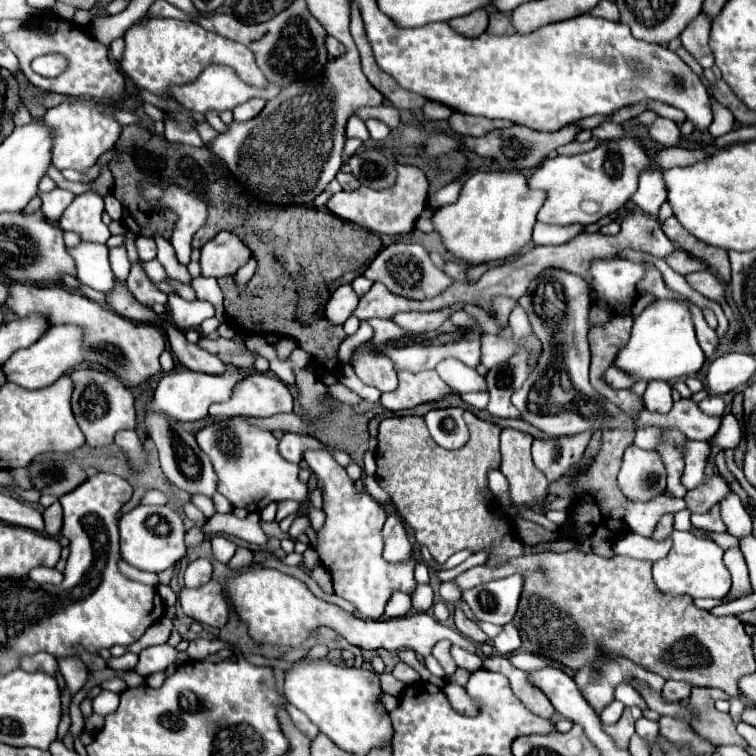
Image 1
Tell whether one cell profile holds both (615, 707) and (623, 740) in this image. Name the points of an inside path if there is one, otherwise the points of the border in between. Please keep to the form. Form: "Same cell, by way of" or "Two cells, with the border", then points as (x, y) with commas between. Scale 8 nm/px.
Two cells, with the border (602, 725), (616, 724), (618, 722), (618, 719), (623, 715), (624, 709), (626, 707)

